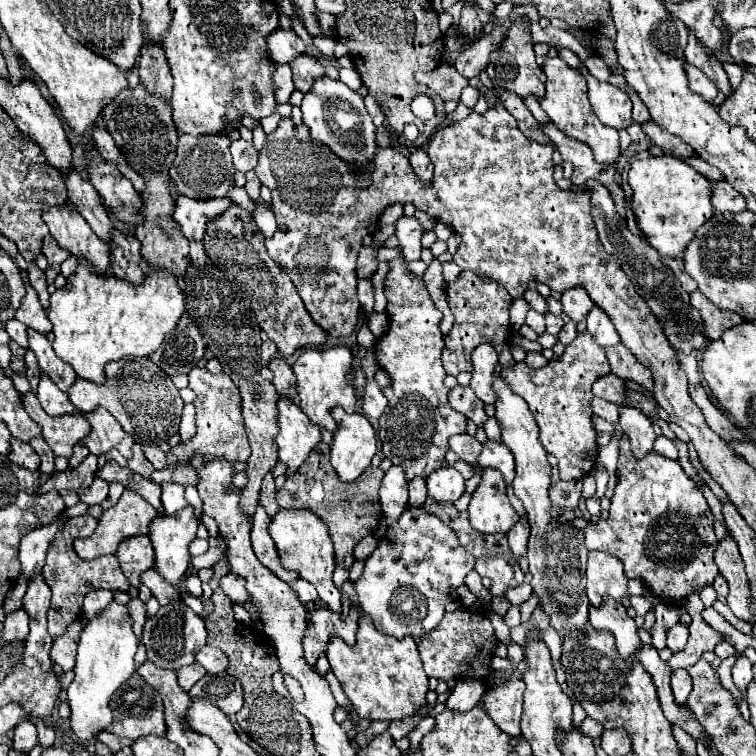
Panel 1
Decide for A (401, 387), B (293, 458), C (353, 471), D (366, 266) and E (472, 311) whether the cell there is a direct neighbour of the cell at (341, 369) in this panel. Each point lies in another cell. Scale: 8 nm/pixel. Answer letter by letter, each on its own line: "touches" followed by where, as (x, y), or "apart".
A: apart
B: touches (308, 416)
C: touches (332, 415)
D: apart
E: apart

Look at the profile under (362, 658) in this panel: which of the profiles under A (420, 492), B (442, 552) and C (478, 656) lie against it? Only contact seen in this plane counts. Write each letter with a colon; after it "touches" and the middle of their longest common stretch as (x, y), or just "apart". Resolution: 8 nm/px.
A: apart
B: touches (385, 634)
C: touches (421, 660)

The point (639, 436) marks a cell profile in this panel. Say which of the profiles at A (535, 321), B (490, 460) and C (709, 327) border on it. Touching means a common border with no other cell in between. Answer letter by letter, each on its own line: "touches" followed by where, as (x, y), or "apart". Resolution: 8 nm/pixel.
A: apart
B: apart
C: apart

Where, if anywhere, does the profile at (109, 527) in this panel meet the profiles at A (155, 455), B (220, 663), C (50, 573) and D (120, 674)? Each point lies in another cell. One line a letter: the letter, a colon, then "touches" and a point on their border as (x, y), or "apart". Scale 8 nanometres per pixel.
A: apart
B: apart
C: touches (86, 537)
D: apart

